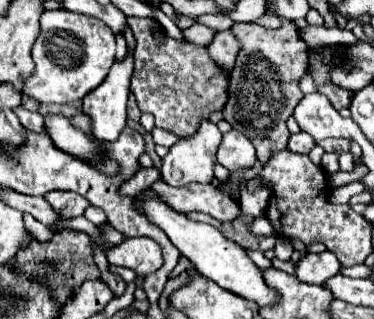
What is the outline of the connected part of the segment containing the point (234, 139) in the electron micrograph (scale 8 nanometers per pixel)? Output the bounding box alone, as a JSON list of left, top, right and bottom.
[217,129,257,173]

